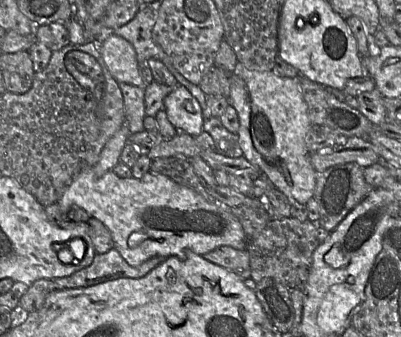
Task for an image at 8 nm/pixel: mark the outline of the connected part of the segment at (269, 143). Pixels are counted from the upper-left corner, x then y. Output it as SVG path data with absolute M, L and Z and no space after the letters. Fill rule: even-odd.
M239 62L231 74L229 102L239 117L239 129L236 133L242 156L252 165L258 166L273 186L284 193L288 199L305 205L314 196L317 172L309 159L311 152L307 147L307 136L312 124L298 78L280 76L273 70L251 70Z

